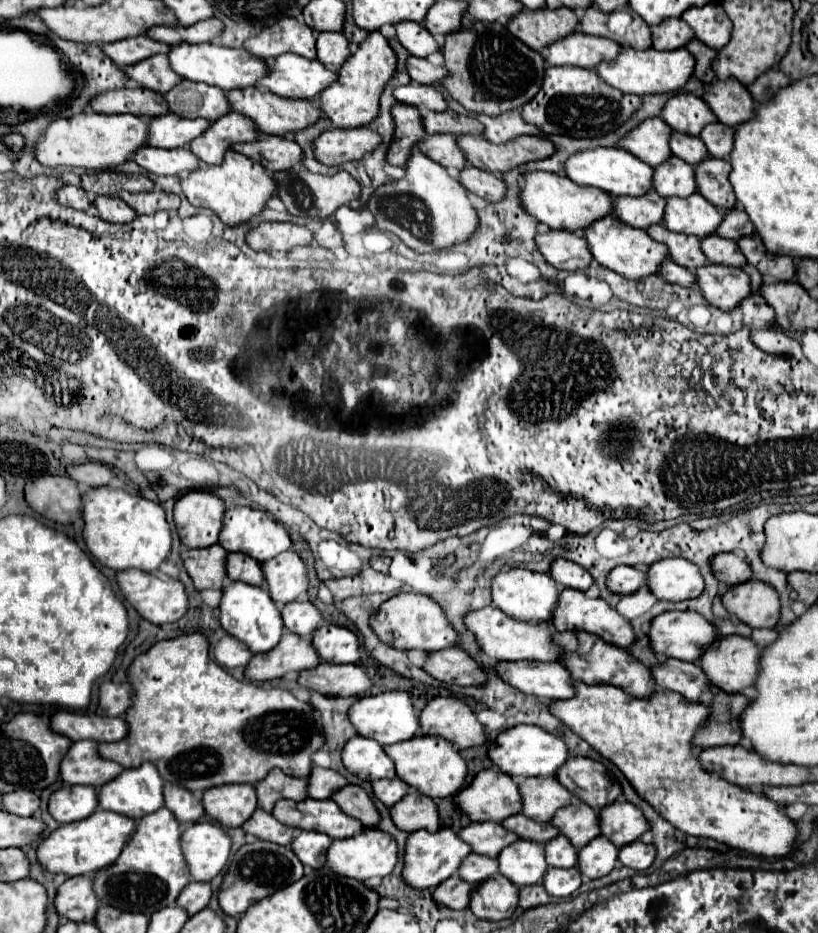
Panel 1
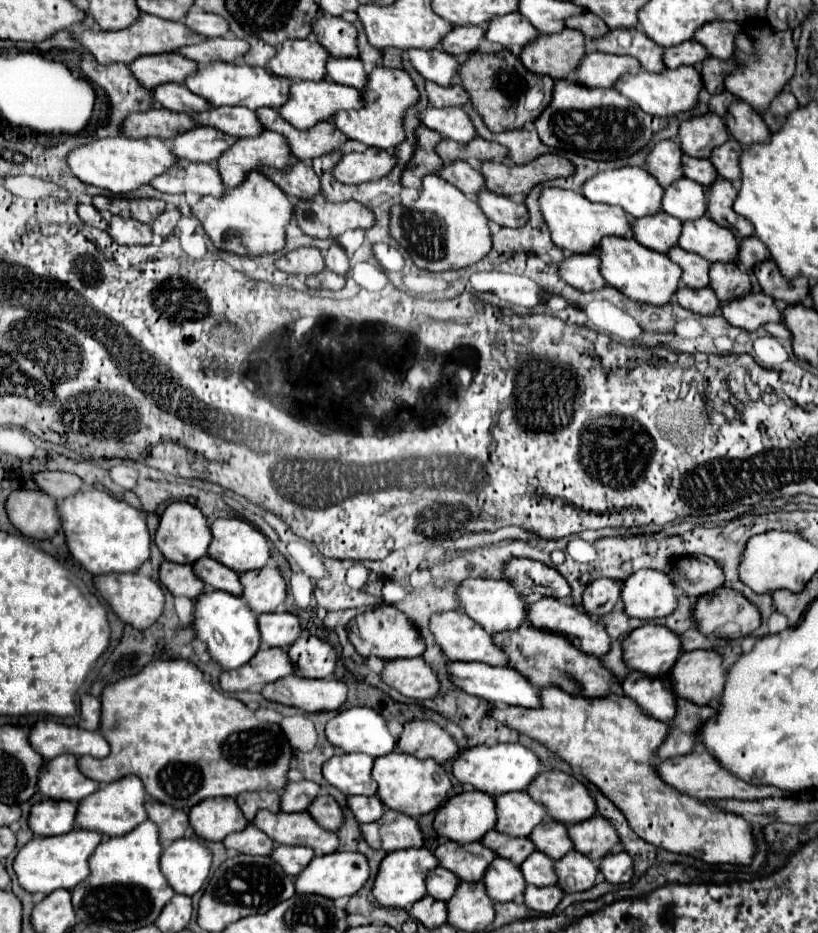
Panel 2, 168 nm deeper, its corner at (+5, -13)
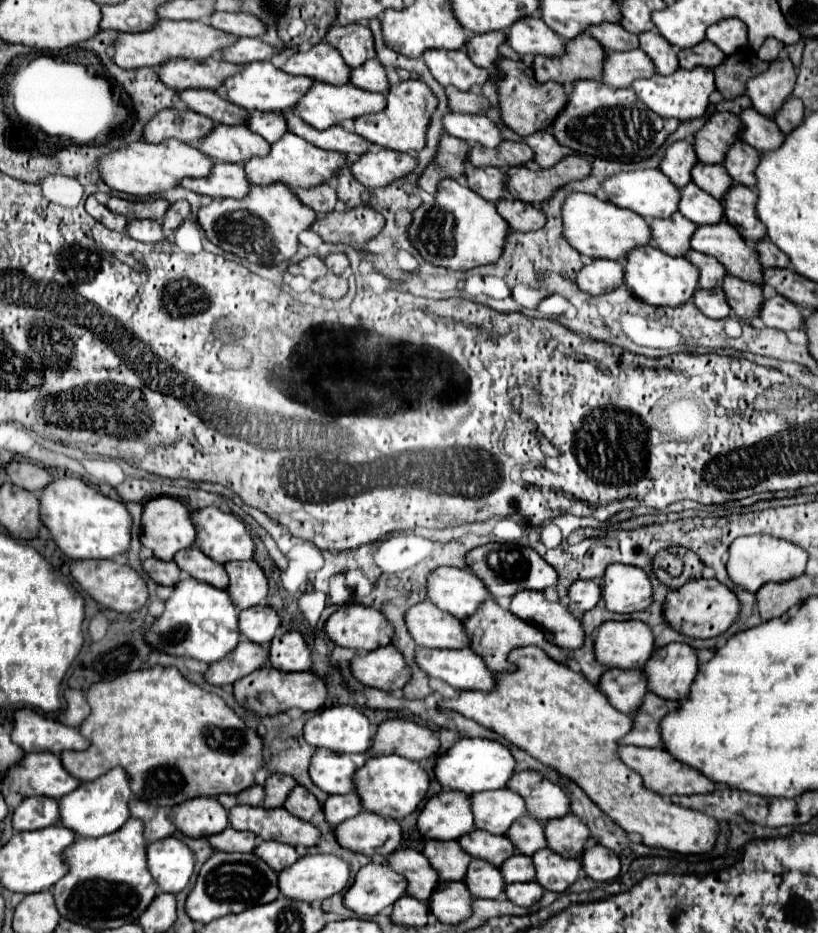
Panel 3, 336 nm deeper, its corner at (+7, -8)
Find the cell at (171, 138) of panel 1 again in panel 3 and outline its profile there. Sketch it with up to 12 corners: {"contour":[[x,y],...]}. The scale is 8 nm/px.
{"contour":[[216,125],[196,147],[244,163],[270,145],[244,125]]}

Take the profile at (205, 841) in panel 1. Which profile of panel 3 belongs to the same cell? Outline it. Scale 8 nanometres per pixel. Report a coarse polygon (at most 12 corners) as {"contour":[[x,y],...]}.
{"contour":[[176,837],[148,845],[160,891],[182,891],[194,873],[190,847]]}

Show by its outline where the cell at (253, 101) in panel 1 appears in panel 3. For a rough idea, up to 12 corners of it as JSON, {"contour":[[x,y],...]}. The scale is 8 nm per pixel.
{"contour":[[284,111],[288,131],[314,147],[358,157],[368,151],[364,137],[338,127],[308,127]]}

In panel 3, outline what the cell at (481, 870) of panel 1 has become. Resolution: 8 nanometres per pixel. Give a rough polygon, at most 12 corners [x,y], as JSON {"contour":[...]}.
{"contour":[[414,849],[394,851],[388,865],[408,879],[408,893],[428,901],[440,881]]}

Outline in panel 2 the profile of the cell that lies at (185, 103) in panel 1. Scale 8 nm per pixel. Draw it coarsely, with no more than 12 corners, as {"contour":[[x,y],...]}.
{"contour":[[242,106],[190,114],[200,126],[214,126],[230,136],[264,132],[256,112]]}

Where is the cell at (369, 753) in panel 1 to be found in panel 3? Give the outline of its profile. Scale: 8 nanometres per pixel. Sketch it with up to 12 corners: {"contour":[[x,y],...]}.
{"contour":[[318,749],[312,781],[326,793],[352,793],[366,755]]}

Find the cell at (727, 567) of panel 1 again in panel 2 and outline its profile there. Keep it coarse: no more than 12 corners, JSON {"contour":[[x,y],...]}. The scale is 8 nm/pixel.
{"contour":[[686,556],[672,572],[682,594],[696,600],[724,584],[708,556]]}

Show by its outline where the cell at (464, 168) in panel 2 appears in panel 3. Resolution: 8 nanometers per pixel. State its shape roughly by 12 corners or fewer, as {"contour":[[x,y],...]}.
{"contour":[[468,167],[468,187],[486,201],[504,195],[506,175],[496,167]]}

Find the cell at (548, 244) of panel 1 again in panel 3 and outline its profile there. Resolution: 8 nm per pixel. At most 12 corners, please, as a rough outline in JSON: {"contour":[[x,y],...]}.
{"contour":[[592,259],[576,285],[600,295],[622,285],[622,263]]}

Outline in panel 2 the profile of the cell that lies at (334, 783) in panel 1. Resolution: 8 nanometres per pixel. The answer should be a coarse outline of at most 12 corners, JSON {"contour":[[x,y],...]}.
{"contour":[[288,782],[280,792],[282,812],[304,812],[318,784]]}

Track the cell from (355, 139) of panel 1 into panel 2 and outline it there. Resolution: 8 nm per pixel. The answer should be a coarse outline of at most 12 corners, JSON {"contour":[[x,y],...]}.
{"contour":[[380,148],[344,154],[334,168],[342,184],[380,180],[398,158]]}

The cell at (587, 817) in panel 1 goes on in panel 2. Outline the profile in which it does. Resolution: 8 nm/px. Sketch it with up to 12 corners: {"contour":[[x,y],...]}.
{"contour":[[542,820],[528,838],[538,852],[558,860],[574,850],[566,826]]}

